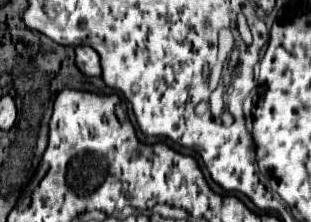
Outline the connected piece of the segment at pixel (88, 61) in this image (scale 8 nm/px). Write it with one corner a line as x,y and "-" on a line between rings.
77,47
77,67
87,77
101,77
101,63
99,55
91,47

